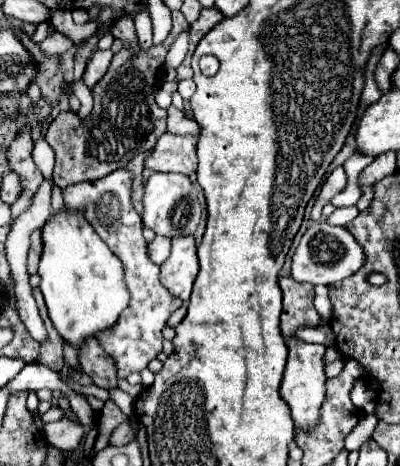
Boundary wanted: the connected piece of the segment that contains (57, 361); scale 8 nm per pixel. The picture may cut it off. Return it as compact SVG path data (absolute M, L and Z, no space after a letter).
M32 288L32 292L49 337L47 344L41 344L39 362L45 364L47 368L55 370L55 372L61 372L61 368L63 368L63 340L61 340L61 336L57 336L57 330L53 327L48 316L45 300L40 289Z

